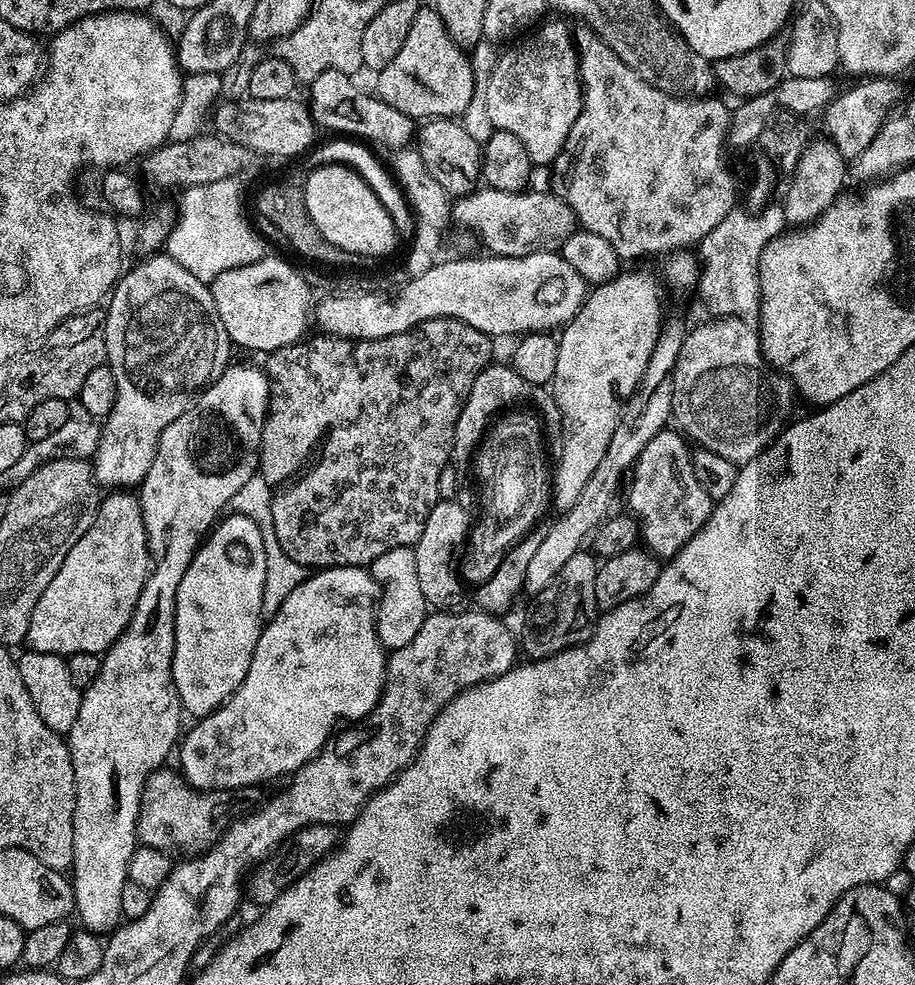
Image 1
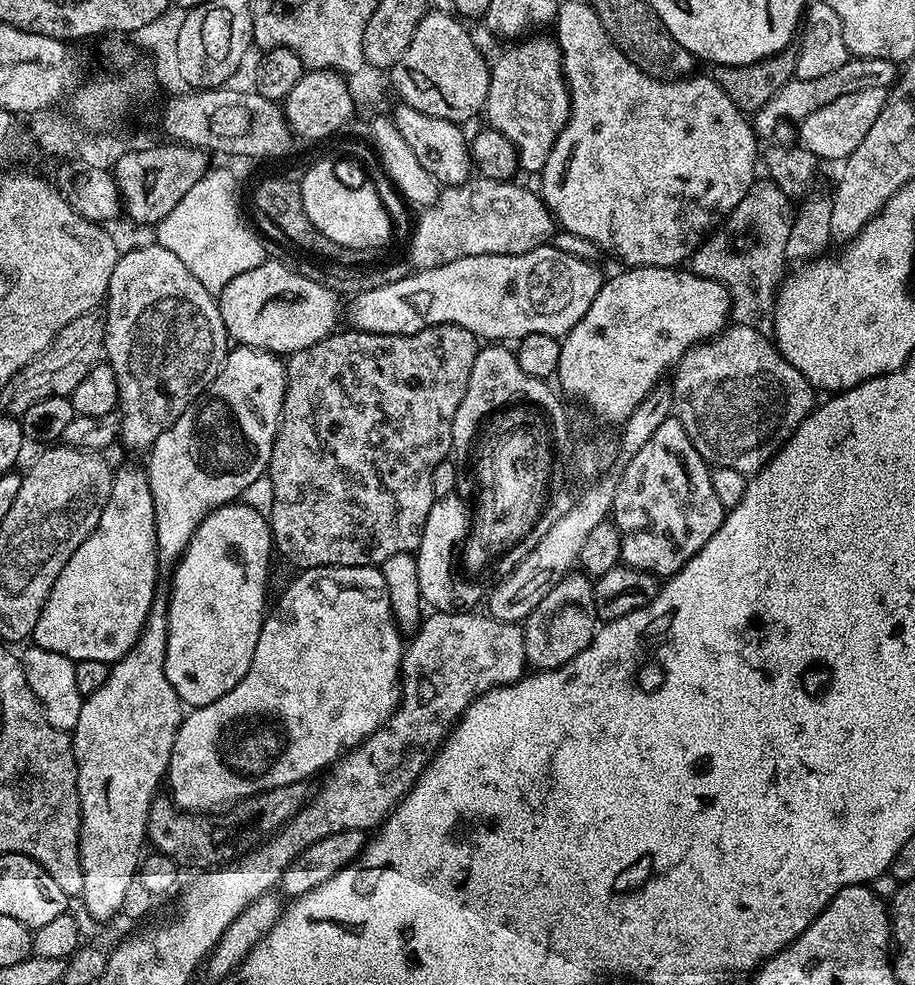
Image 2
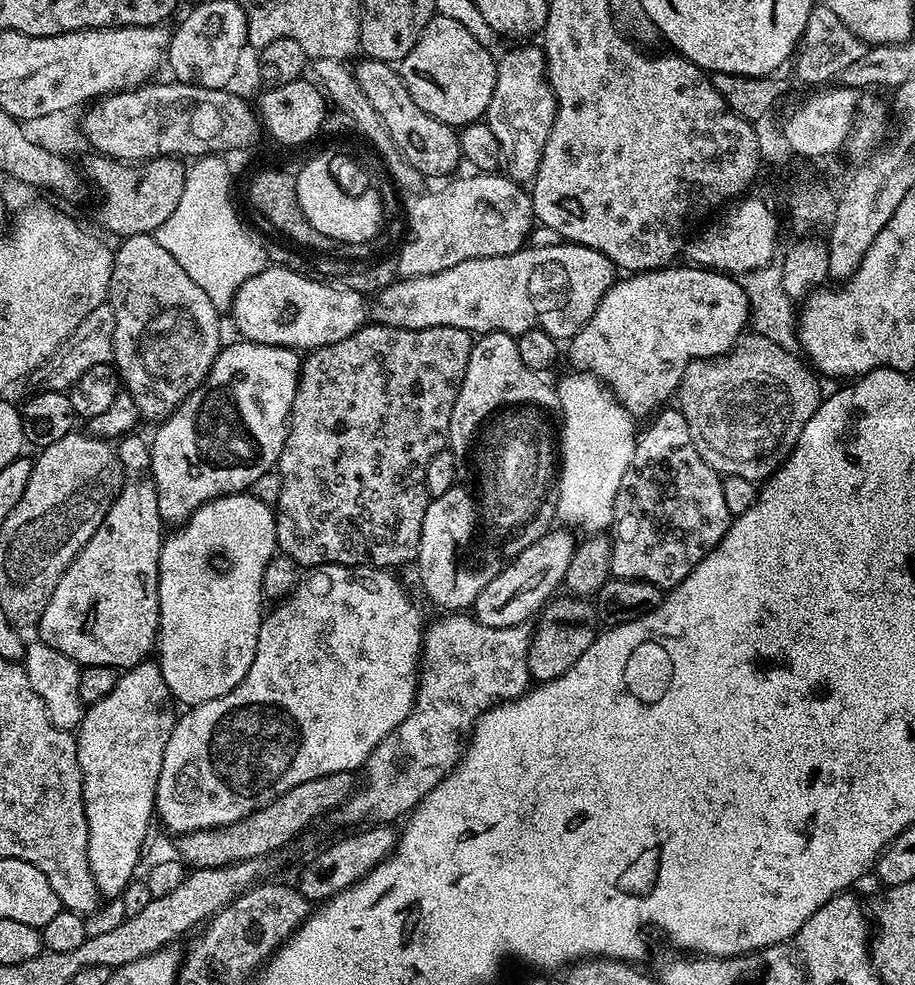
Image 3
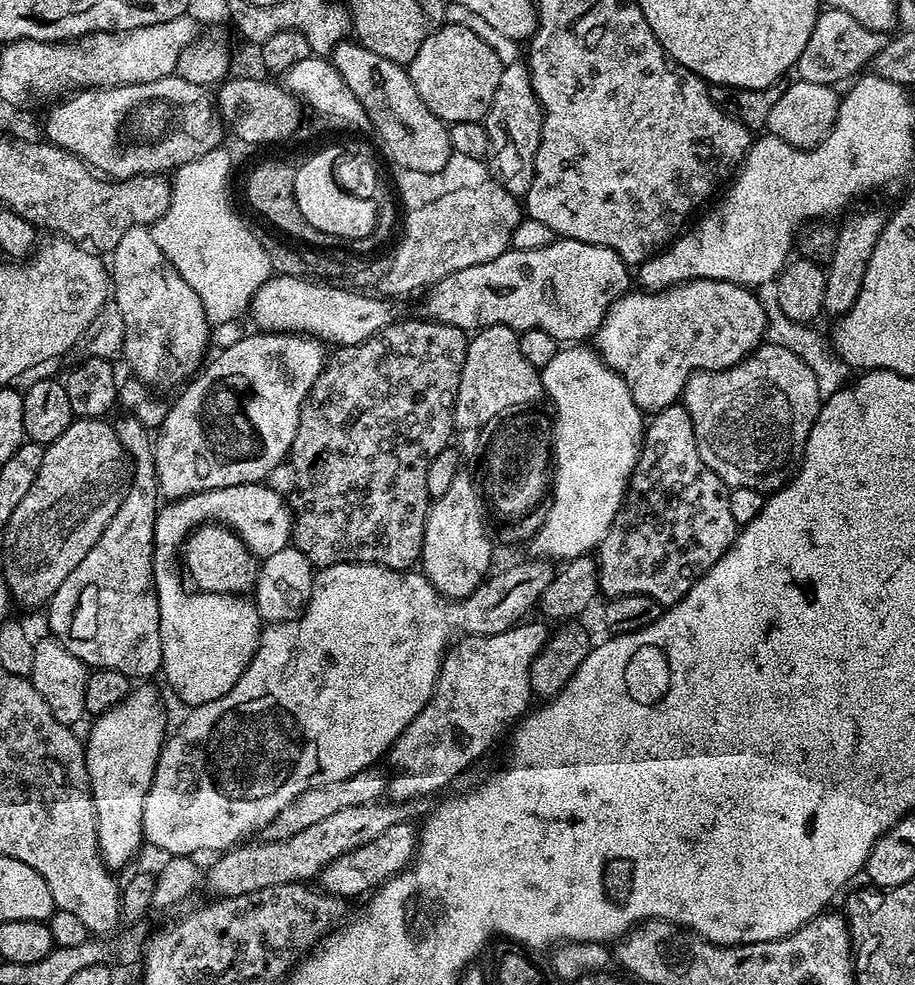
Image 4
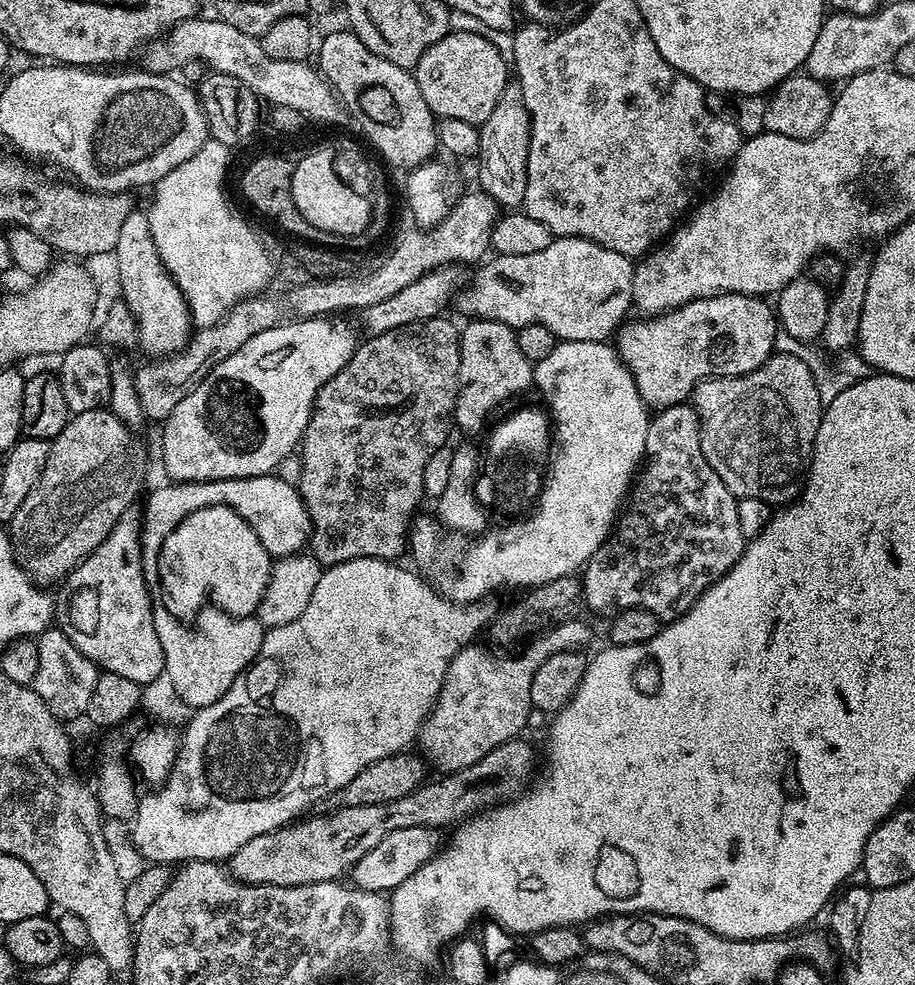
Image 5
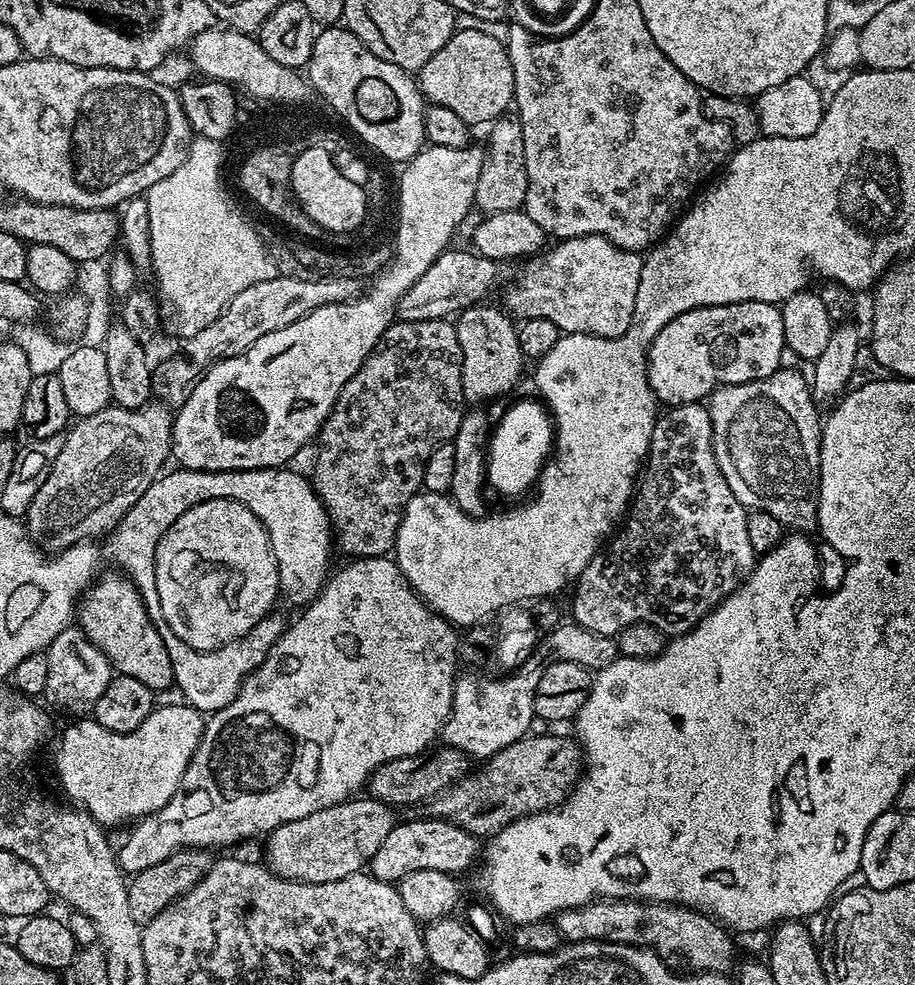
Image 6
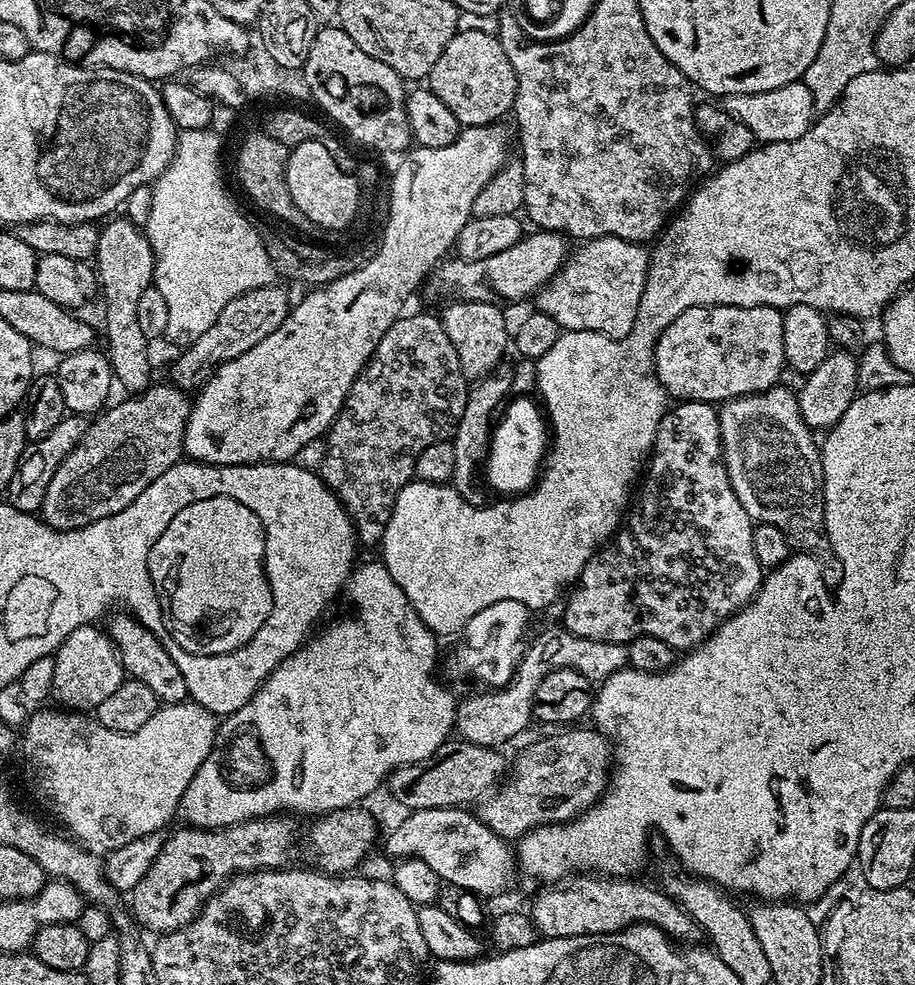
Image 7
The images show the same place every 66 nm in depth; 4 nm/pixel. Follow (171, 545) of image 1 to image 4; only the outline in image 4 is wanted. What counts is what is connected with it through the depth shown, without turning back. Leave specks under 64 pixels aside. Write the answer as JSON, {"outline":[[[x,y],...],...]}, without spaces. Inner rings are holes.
{"outline":[[[260,332],[255,335],[234,341],[221,356],[209,359],[202,371],[183,385],[181,396],[171,401],[154,440],[156,481],[160,483],[160,494],[165,501],[181,500],[183,496],[206,490],[222,490],[226,486],[267,481],[270,470],[285,463],[291,453],[300,406],[324,369],[325,345],[303,334]],[[140,682],[113,708],[91,721],[88,740],[83,741],[86,774],[96,811],[100,857],[109,870],[124,868],[145,843],[142,826],[144,799],[156,773],[160,750],[169,735],[164,700],[152,682]]]}

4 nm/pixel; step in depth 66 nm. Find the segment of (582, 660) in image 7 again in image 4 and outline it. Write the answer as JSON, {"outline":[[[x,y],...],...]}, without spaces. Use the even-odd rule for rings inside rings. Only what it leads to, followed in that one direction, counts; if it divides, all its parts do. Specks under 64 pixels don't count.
{"outline":[[[521,622],[516,627],[498,634],[457,639],[445,651],[432,696],[418,714],[418,718],[414,718],[414,722],[410,722],[406,730],[402,730],[402,734],[386,753],[389,764],[387,767],[390,769],[387,795],[393,801],[431,797],[431,792],[446,787],[455,776],[462,775],[499,738],[503,728],[511,729],[529,711],[528,700],[533,699],[530,690],[530,666],[548,641],[550,628],[547,628],[547,623],[528,623]]]}

